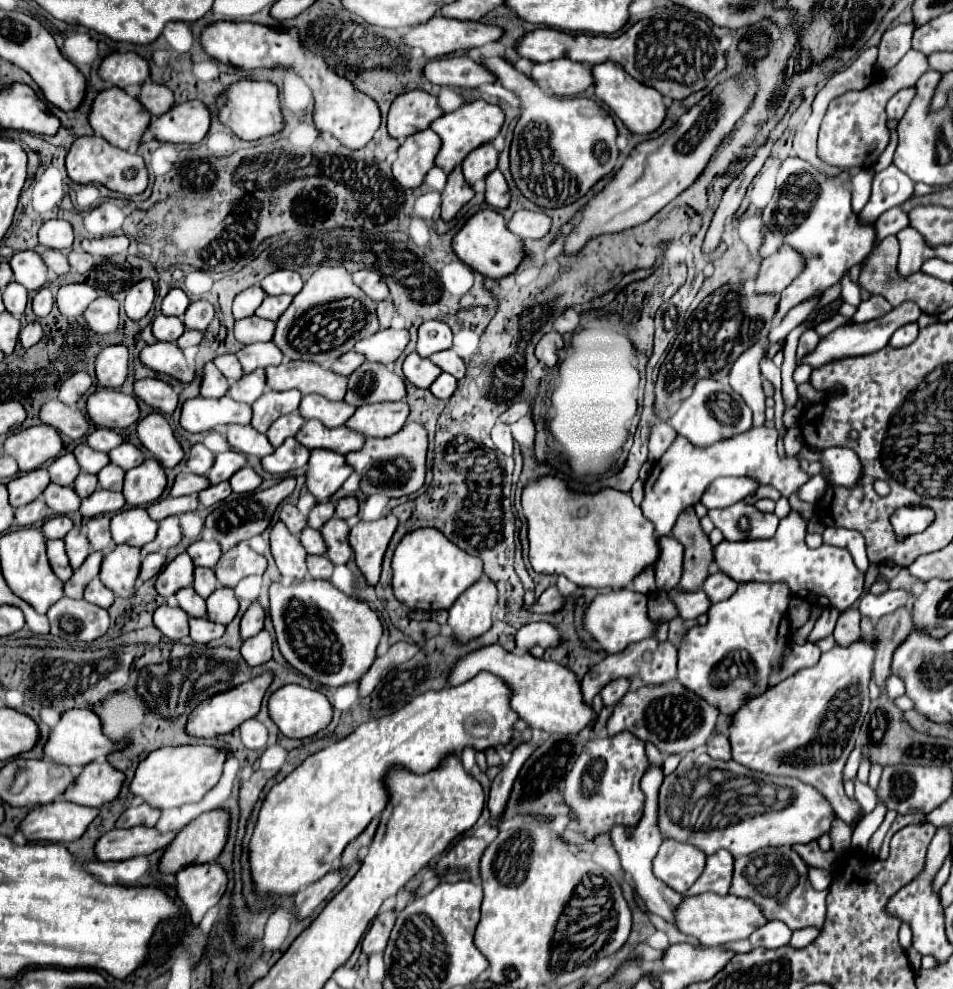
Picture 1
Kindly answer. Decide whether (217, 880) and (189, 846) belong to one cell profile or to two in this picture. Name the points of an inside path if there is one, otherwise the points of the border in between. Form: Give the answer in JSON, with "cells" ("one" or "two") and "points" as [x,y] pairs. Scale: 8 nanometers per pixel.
{"cells":"two","points":[[176,875],[180,870],[183,870],[188,866],[192,866],[192,864],[205,864],[206,862],[216,861]]}

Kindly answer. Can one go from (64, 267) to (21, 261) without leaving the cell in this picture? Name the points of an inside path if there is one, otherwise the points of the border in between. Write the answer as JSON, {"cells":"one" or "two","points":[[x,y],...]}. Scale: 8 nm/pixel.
{"cells":"two","points":[[40,250],[42,260],[44,261],[44,264],[46,264],[46,266],[48,267],[50,276]]}

